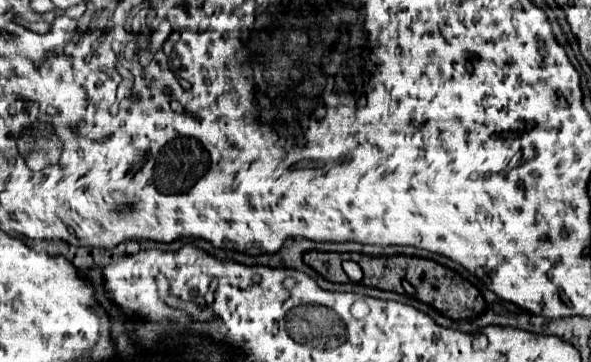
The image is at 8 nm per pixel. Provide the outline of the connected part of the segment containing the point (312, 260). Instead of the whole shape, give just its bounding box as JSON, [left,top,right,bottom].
[305,251,349,283]

